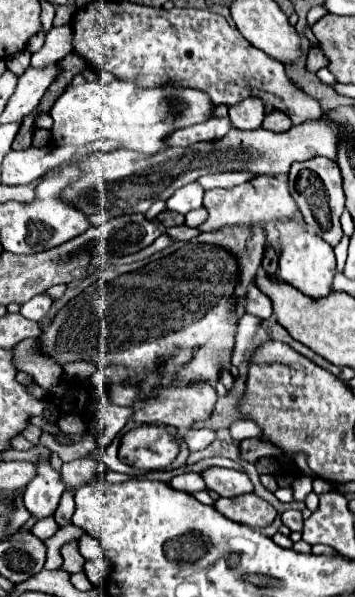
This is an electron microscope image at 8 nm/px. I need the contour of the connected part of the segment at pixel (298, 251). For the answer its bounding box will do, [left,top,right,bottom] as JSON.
[276,221,336,299]

